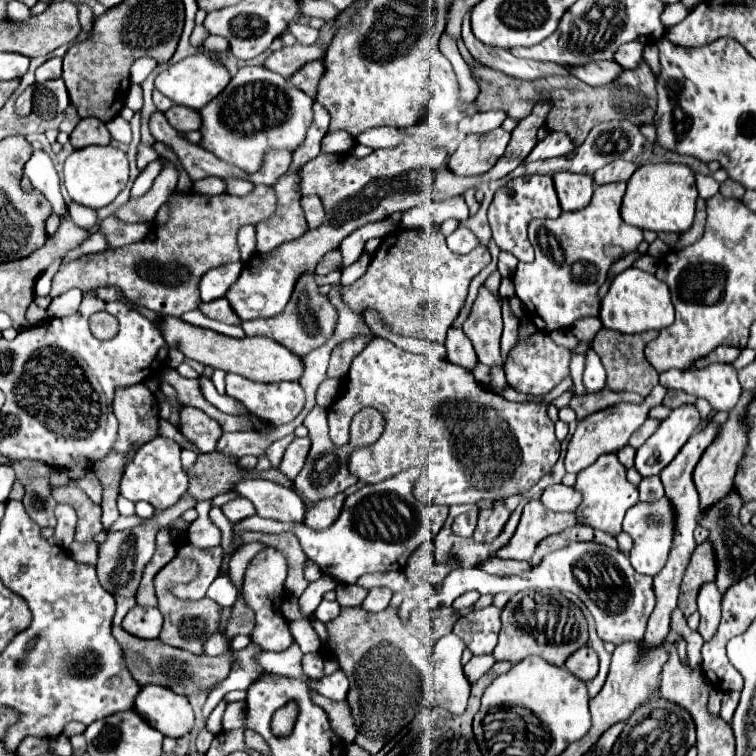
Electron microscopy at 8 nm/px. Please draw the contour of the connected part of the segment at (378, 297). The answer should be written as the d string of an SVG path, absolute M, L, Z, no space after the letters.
M423 228L397 230L381 240L367 274L351 286L341 286L341 298L359 316L365 310L375 310L395 334L443 344L447 330L453 326L453 296L467 296L473 276L489 262L487 246L479 246L465 256L451 252L439 228L431 232Z

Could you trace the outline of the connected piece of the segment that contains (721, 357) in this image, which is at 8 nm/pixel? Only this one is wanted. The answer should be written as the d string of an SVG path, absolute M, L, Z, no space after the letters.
M719 346L719 348L715 348L713 352L709 352L707 356L695 360L693 368L695 368L695 366L705 366L705 364L711 364L711 362L733 362L737 356L739 356L739 350L737 350L737 348Z

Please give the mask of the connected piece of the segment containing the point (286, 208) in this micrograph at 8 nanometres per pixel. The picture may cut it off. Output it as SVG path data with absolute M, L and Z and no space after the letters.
M299 170L287 172L275 186L277 194L277 220L267 218L255 226L257 232L257 250L259 252L271 252L283 242L297 240L305 234L305 216L301 210L301 194L299 194L299 182L297 176Z

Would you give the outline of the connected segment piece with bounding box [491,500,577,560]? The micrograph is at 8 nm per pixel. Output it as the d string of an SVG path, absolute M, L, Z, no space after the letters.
M531 500L523 508L515 536L491 556L503 560L531 560L537 544L543 538L563 532L565 528L575 526L575 522L575 516L561 516L561 512L545 508L541 500Z

